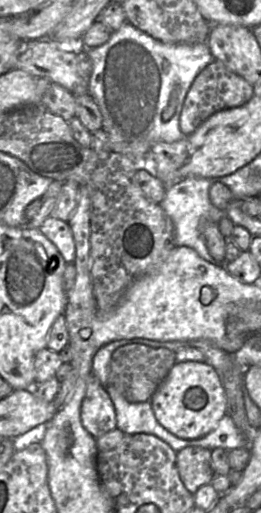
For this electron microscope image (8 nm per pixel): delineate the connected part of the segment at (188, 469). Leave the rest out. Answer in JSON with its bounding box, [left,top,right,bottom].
[176,446,214,494]

